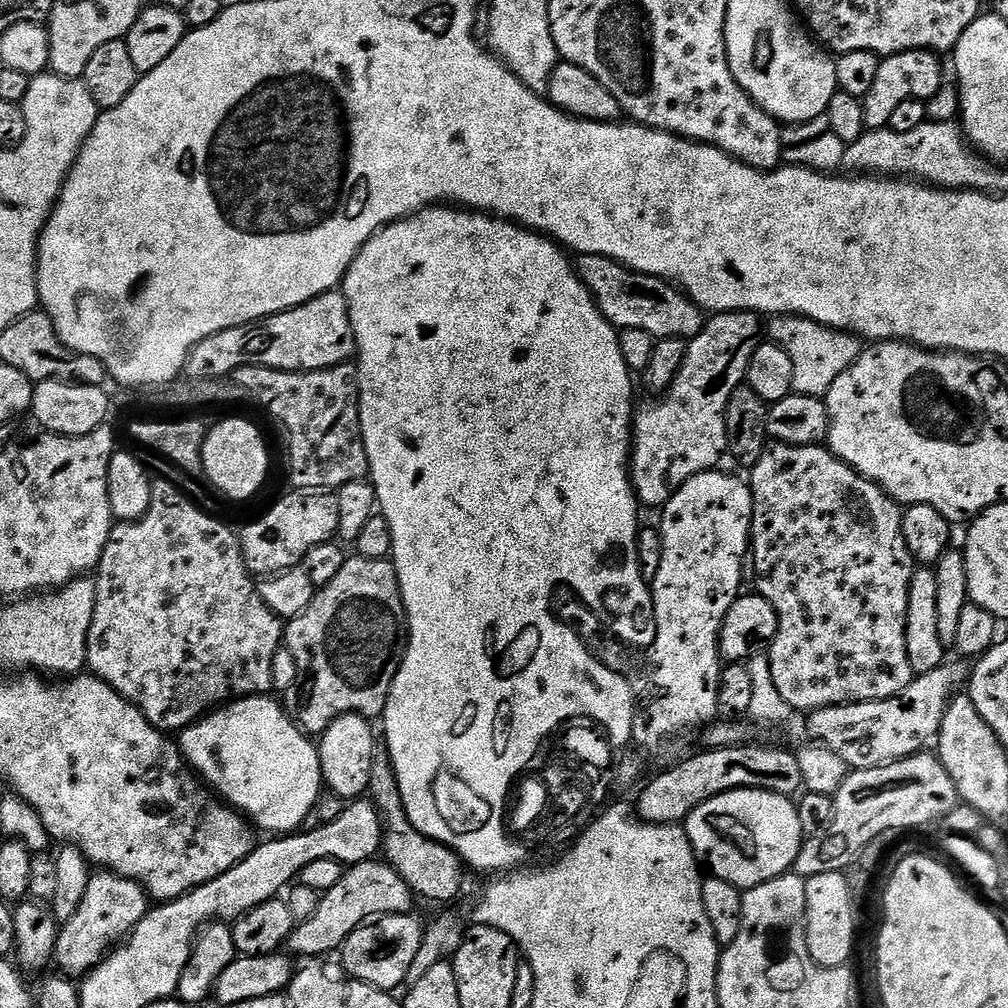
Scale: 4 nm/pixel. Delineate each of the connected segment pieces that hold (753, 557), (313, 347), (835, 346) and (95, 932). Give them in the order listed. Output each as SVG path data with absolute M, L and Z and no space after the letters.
M773 443L762 454L762 458L750 469L750 487L752 490L752 542L750 545L750 564L756 567L756 588L755 591L762 598L766 598L766 602L770 602L770 606L774 606L774 610L778 614L778 634L774 638L771 648L768 649L766 655L768 657L768 665L770 672L774 678L774 686L778 686L778 694L782 694L782 698L788 703L789 709L796 708L803 714L811 714L817 712L819 708L829 708L830 706L838 706L839 704L857 704L858 702L874 702L875 700L889 700L895 696L901 696L909 686L912 685L914 673L910 666L910 658L906 654L906 614L908 613L908 603L910 602L910 582L914 571L914 561L910 550L906 546L906 538L902 534L902 522L904 514L901 505L895 500L888 497L883 490L872 484L865 476L859 476L848 464L842 463L836 456L832 455L827 447L819 444L811 444L810 446L794 446L793 444Z
M333 290L297 308L206 338L188 355L186 376L189 380L222 380L240 368L253 366L278 372L313 372L347 364L357 352L348 303L343 291Z
M778 316L767 325L771 343L782 346L794 365L794 389L802 396L827 397L834 378L842 374L861 354L862 344L851 332L827 328L804 316Z
M107 870L97 871L89 879L82 906L78 906L74 918L61 927L56 943L55 967L60 967L57 969L68 978L87 976L121 941L132 935L149 911L150 897L135 880L126 880Z

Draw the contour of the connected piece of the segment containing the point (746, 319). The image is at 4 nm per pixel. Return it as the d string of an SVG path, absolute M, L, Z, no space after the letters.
M722 312L713 315L697 336L687 345L684 365L668 390L659 397L653 408L644 408L635 413L632 429L632 455L630 471L632 488L636 499L645 509L663 509L670 498L690 478L703 472L711 472L728 452L728 431L726 430L726 406L730 394L745 383L754 350L762 342L761 317L755 312Z

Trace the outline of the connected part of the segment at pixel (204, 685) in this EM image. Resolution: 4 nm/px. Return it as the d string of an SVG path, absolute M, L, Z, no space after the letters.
M157 479L153 483L150 510L140 520L120 522L113 527L106 542L106 550L102 550L100 565L94 570L94 579L96 605L88 635L87 671L99 680L106 681L118 694L122 694L122 698L129 700L158 731L179 734L223 705L245 700L248 696L266 696L273 691L274 654L278 654L284 644L285 625L280 617L272 613L270 606L262 602L257 581L244 561L239 535L235 531L232 533L222 521L207 516L198 505L191 504L170 481Z

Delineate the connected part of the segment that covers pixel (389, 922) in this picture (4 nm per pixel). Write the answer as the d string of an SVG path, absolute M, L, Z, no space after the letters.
M412 914L381 916L375 922L354 930L338 953L349 977L385 990L396 990L400 983L405 983L414 957L418 955L418 946L422 946L424 941L425 925L419 924L414 917Z

